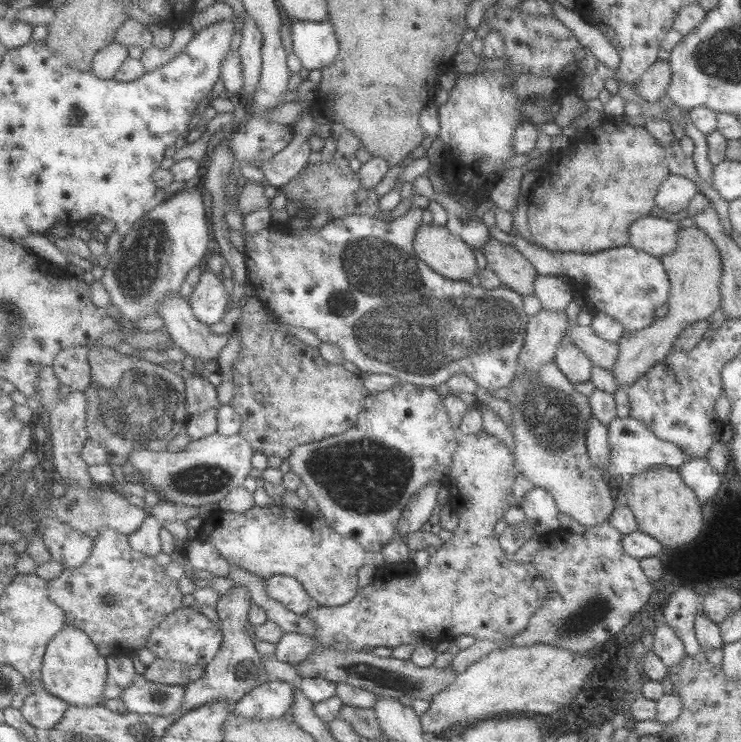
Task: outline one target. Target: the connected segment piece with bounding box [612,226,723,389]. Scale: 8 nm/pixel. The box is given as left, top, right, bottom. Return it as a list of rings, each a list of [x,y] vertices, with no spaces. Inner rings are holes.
[[[684,227],[678,231],[678,244],[674,252],[661,257],[664,268],[666,269],[669,281],[671,282],[671,289],[669,292],[669,299],[667,300],[668,312],[663,318],[656,318],[656,320],[636,331],[625,331],[622,338],[619,340],[619,355],[612,372],[617,380],[619,388],[625,389],[633,382],[636,382],[642,375],[646,374],[652,366],[662,362],[668,356],[668,353],[674,346],[674,341],[680,336],[680,333],[693,322],[701,321],[712,316],[720,306],[720,285],[722,276],[722,261],[721,254],[717,246],[698,227]]]

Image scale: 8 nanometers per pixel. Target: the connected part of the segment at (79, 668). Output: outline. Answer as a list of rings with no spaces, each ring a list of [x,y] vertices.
[[[69,625],[50,643],[45,665],[43,668],[42,683],[52,694],[68,701],[76,707],[94,707],[104,702],[104,694],[110,684],[109,660],[101,653],[99,646],[88,632]]]

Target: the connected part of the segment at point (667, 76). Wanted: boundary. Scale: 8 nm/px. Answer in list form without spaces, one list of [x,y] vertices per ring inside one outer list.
[[[658,59],[646,69],[638,81],[634,82],[634,89],[646,102],[658,102],[667,96],[672,77],[670,63],[666,59]]]

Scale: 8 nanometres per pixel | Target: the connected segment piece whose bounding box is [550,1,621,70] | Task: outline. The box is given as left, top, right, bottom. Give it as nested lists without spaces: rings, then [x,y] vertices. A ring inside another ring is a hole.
[[[554,1],[550,4],[554,17],[572,31],[580,45],[586,47],[606,67],[612,70],[618,68],[621,62],[618,51],[599,28],[583,18],[577,10],[569,10]]]

